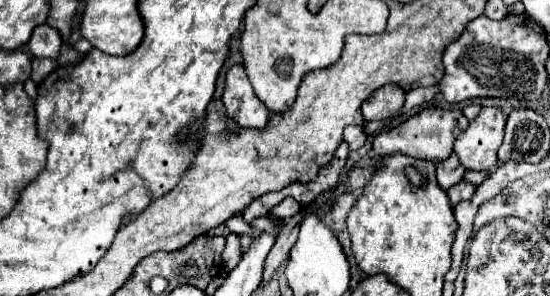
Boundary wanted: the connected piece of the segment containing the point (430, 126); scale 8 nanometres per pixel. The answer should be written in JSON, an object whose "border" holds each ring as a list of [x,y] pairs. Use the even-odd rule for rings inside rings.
{"border":[[[427,107],[421,109],[417,115],[409,117],[405,123],[399,127],[385,131],[375,137],[373,141],[373,151],[377,155],[393,155],[393,153],[403,153],[409,157],[417,159],[429,159],[429,161],[443,161],[451,155],[455,139],[467,129],[469,121],[461,111],[445,111],[439,107]]]}

